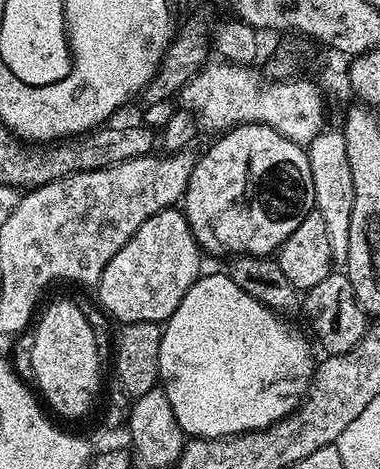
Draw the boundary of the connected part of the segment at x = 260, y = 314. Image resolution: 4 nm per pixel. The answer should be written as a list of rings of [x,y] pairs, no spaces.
[[[224,271],[212,273],[209,277],[208,274],[202,275],[192,284],[190,291],[186,291],[186,295],[182,299],[182,303],[178,303],[174,315],[170,315],[162,325],[164,334],[160,344],[159,380],[166,399],[170,399],[170,407],[174,407],[174,419],[178,419],[178,427],[182,427],[185,435],[192,439],[198,437],[226,437],[231,439],[240,433],[254,433],[270,427],[274,422],[282,420],[283,417],[288,417],[297,409],[300,402],[304,400],[314,376],[312,349],[304,342],[302,334],[292,334],[279,320],[283,321],[268,306],[258,303],[258,299],[246,295],[246,291],[242,291],[242,287],[238,287],[238,283],[231,281],[227,272]]]

